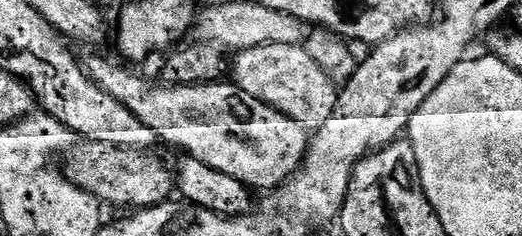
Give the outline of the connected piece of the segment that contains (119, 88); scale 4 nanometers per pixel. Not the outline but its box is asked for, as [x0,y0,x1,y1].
[80,51,311,191]

